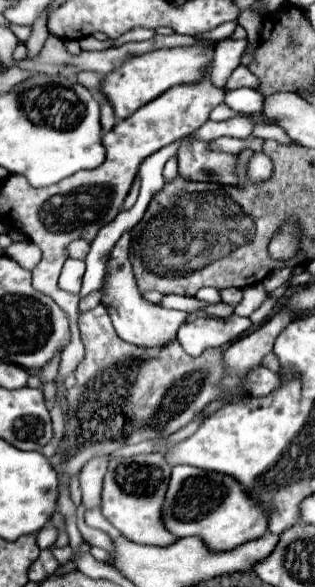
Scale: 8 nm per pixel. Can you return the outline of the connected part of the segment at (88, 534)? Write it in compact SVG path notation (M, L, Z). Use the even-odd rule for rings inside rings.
M81 503L76 512L77 527L82 538L92 546L106 549L109 553L114 554L115 548L111 538L101 530L88 526L84 520L85 506Z

